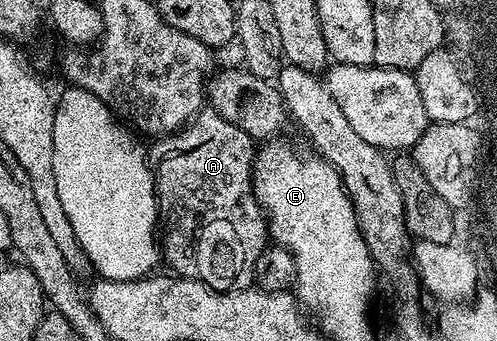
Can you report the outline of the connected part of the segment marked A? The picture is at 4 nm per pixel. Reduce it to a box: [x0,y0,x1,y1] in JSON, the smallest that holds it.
[153,110,269,292]

